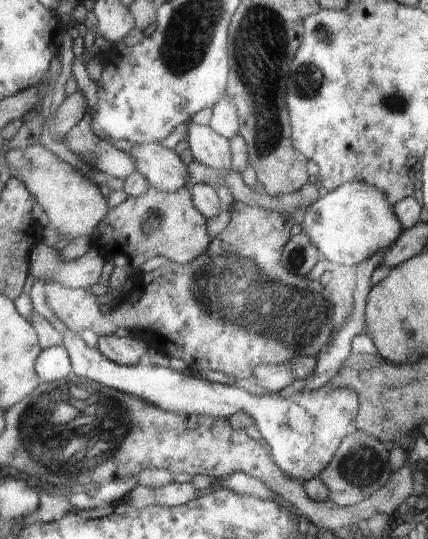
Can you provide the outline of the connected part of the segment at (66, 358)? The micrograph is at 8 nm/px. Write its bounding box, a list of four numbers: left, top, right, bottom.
[37,345,74,381]

